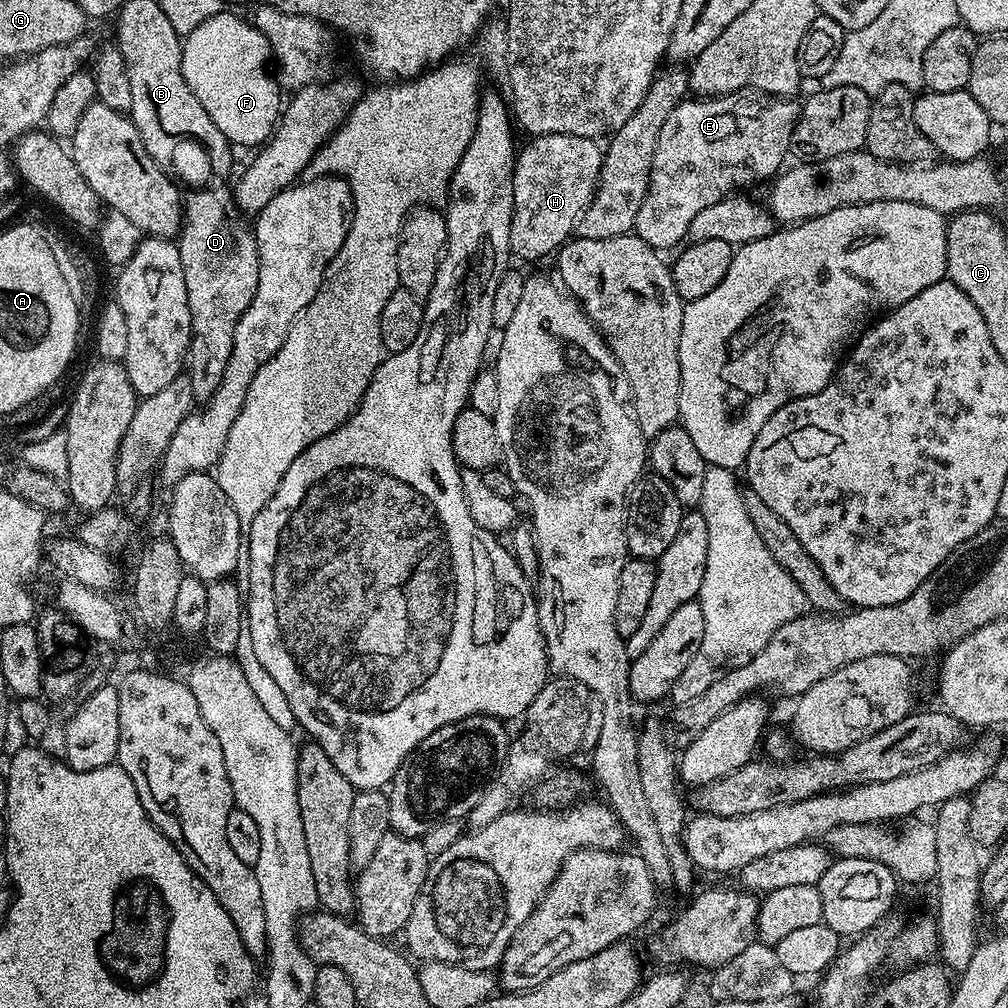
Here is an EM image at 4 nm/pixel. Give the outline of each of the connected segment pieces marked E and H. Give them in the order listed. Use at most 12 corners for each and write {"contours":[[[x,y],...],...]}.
{"contours":[[[743,88],[658,130],[634,235],[675,249],[785,167],[801,105]],[[590,136],[517,151],[513,257],[563,248],[600,181]]]}

